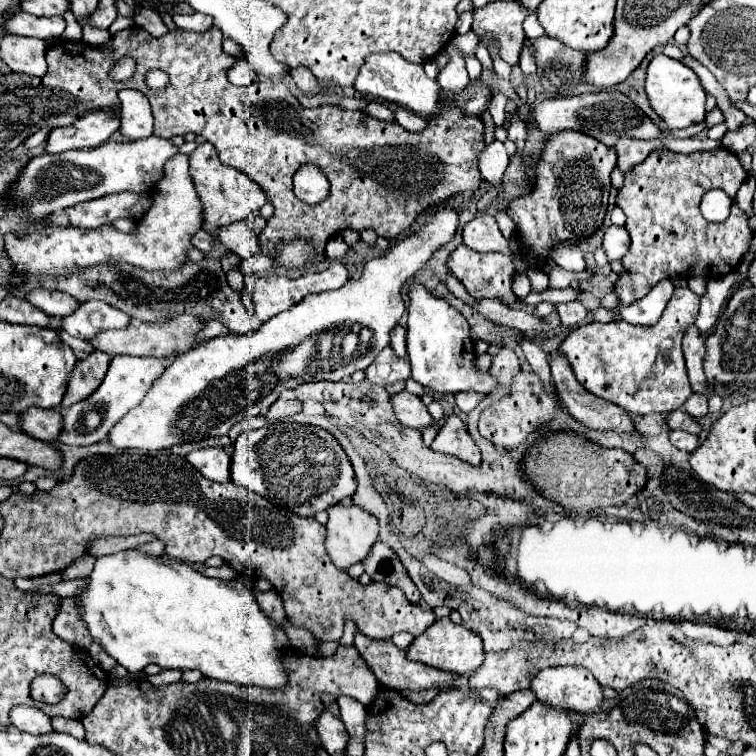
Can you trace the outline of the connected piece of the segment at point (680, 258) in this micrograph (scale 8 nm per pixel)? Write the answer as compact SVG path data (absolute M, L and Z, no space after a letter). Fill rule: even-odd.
M654 149L640 165L626 173L624 187L618 191L616 205L626 213L626 229L630 233L630 251L622 263L628 273L618 277L614 291L622 303L642 299L658 281L666 277L722 277L732 273L742 255L752 243L748 217L732 205L730 217L724 223L710 223L700 213L702 195L710 189L722 189L734 199L740 185L746 181L746 171L736 155L726 149L674 153ZM694 271L694 273L690 273Z

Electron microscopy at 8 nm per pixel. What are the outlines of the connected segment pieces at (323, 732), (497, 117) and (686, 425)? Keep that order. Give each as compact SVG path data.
M324 711L316 719L316 731L318 731L318 739L328 755L336 755L346 749L348 739L350 739L348 731L346 731L342 719L334 717L330 711Z
M494 93L494 97L490 99L490 113L492 113L492 119L496 125L504 125L504 119L506 119L506 101L508 97L504 93Z
M674 411L672 415L666 415L666 425L670 427L670 431L686 431L686 433L692 433L692 435L698 435L700 433L700 425L696 423L696 419L692 419L688 413L684 411Z

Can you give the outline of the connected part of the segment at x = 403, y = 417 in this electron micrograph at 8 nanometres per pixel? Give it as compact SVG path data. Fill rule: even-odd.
M402 391L398 395L392 397L392 405L394 405L394 411L396 411L396 417L400 419L402 425L406 427L412 427L412 429L418 429L418 431L424 431L426 427L436 427L440 429L442 427L442 419L436 421L432 419L432 415L428 413L428 407L424 405L424 401L416 395L410 395L408 391Z

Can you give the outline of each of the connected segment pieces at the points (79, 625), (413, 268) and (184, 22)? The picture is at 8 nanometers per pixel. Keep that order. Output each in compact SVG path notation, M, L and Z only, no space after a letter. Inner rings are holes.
M64 597L62 599L60 613L54 619L52 629L54 629L54 633L60 639L68 641L74 647L88 649L90 643L92 643L92 637L90 637L90 633L86 629L86 623L82 621L82 617L78 613L78 601L76 601L76 597Z
M440 205L434 211L430 211L430 219L418 233L392 245L386 255L368 261L358 281L350 279L340 289L310 295L302 299L300 303L296 303L294 307L290 307L288 311L274 315L268 323L264 323L254 333L214 337L210 341L196 345L194 349L186 353L180 353L166 367L166 371L152 383L150 391L140 401L140 405L128 411L112 427L106 441L114 445L116 449L156 451L156 449L166 449L172 445L190 443L190 441L202 441L208 437L222 437L222 435L228 435L228 431L236 423L254 415L264 415L268 407L276 401L280 391L284 389L296 389L300 383L308 383L308 381L342 381L342 379L348 379L356 369L366 369L376 359L376 355L384 347L390 345L390 331L392 327L398 325L406 309L400 295L402 285L406 283L406 279L414 277L426 265L426 261L432 257L436 249L440 249L444 243L448 243L454 237L456 225L458 225L458 213L452 207ZM354 325L362 325L372 331L370 349L366 351L366 355L360 357L364 363L360 363L362 367L334 367L336 361L332 361L332 341L340 331L350 331Z
M192 13L192 15L174 15L172 17L178 29L186 31L206 31L212 27L212 19L202 13Z

